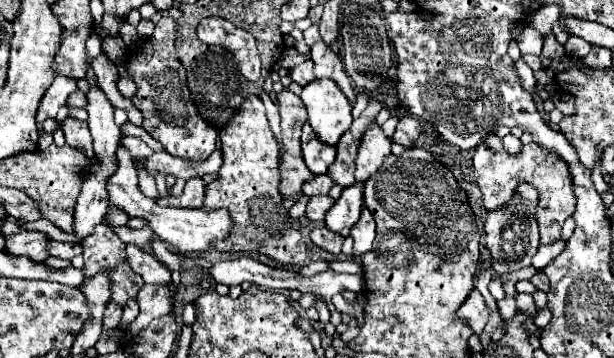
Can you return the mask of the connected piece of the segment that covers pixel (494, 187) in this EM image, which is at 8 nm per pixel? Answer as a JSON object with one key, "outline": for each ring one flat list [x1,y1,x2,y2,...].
{"outline":[[491,133,485,141,481,141,475,147,473,169,475,169,477,185,483,193,483,207,487,211,503,209,511,201,511,197,517,193,519,183,527,181,529,185,533,185,539,195,535,219,539,225,541,243,559,241,565,219,573,215,573,189,571,189,571,177,569,177,569,169,567,169,565,161,557,161,557,157,553,157,551,153,545,153,545,149,541,149,537,143,523,145,521,155,511,157,503,149,503,141]]}

